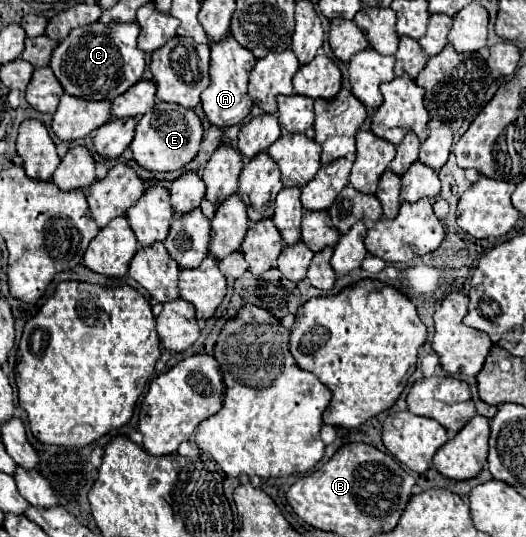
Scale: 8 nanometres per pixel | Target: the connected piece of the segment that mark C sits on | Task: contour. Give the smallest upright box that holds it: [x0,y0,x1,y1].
[50,23,146,99]

